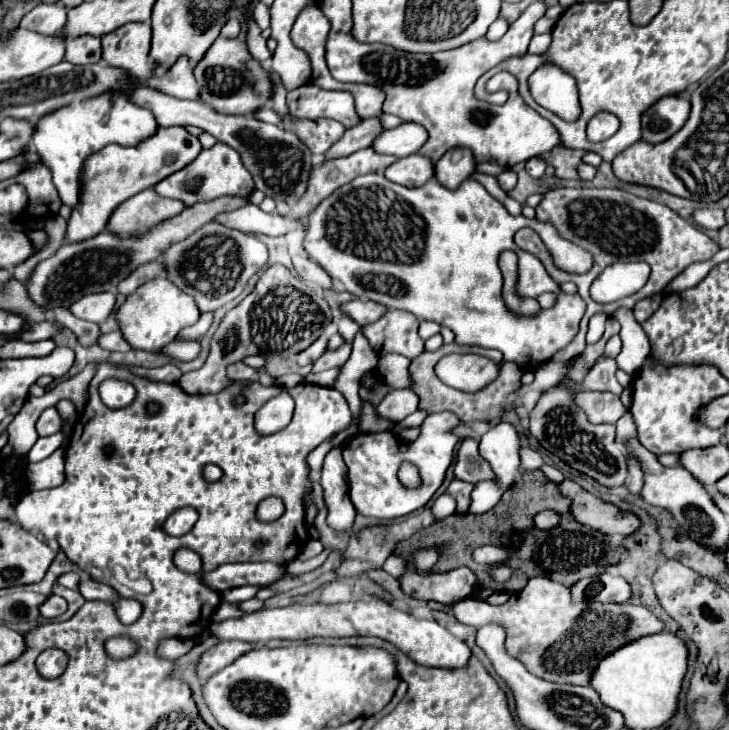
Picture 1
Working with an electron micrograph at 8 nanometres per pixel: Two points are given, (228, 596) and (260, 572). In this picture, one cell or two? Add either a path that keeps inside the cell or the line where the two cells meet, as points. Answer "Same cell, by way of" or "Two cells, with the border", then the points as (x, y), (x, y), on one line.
Two cells, with the border (220, 592), (243, 586), (261, 587)

